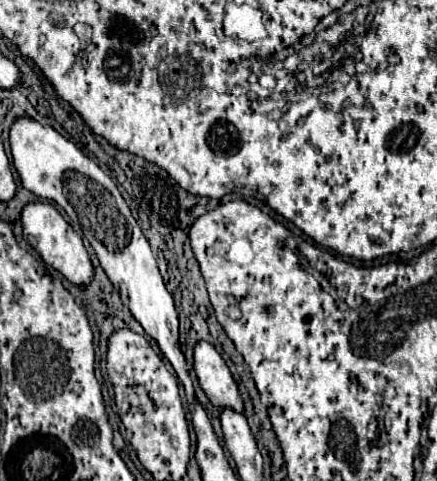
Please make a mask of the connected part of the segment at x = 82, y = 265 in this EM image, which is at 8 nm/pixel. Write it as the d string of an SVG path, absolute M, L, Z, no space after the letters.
M41 201L29 203L21 213L21 221L23 221L23 237L29 241L29 245L35 251L39 251L41 259L47 265L63 273L73 285L85 287L93 281L93 265L81 237L73 231L73 227L63 219L63 215L51 203L41 203Z

